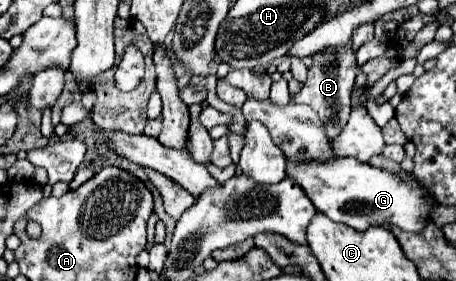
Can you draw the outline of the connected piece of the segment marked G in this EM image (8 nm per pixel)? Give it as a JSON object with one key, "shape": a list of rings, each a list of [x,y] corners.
{"shape":[[[334,158],[326,162],[286,162],[288,178],[296,180],[312,204],[334,222],[344,222],[356,230],[370,226],[398,226],[406,232],[422,232],[432,220],[432,210],[438,202],[422,188],[412,172],[392,174],[354,158]]]}

